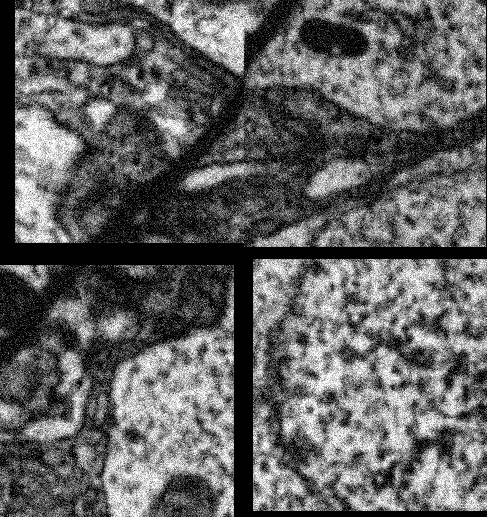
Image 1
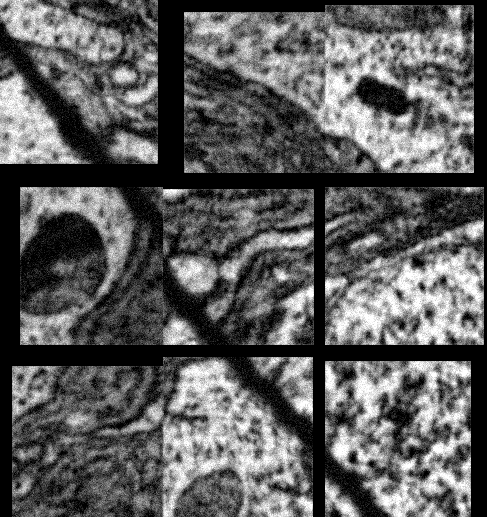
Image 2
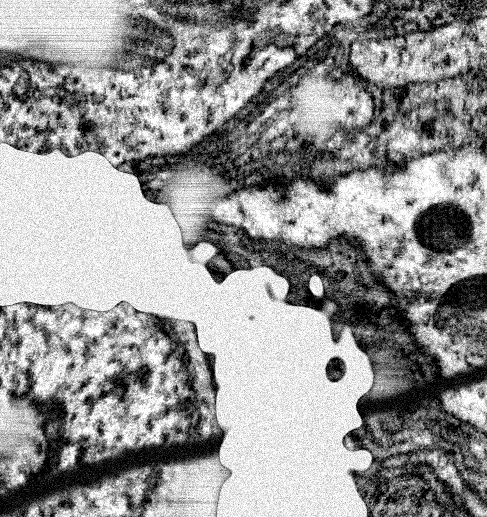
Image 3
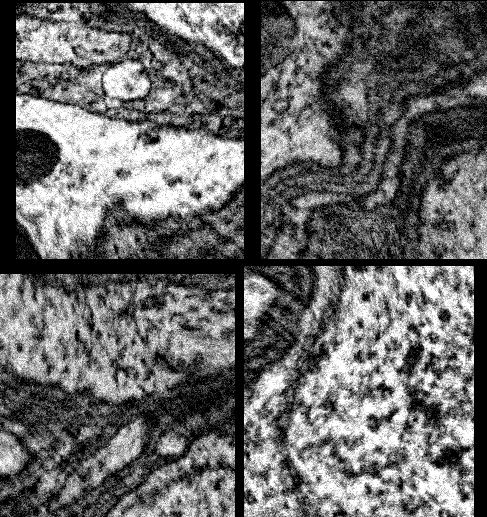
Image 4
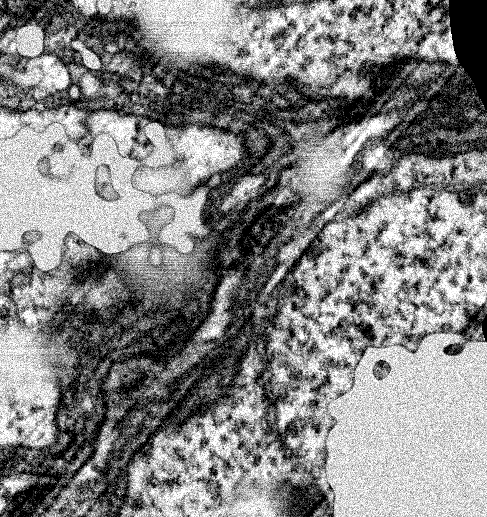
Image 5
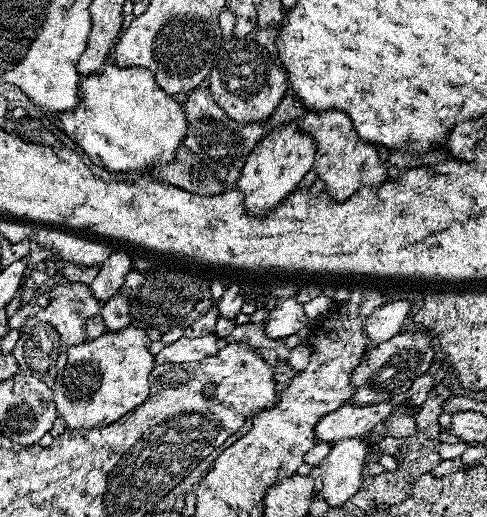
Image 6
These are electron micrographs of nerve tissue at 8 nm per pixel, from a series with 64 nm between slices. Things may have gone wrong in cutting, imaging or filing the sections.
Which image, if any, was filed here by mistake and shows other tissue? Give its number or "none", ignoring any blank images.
6

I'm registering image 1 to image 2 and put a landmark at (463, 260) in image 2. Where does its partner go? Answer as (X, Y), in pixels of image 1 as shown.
(438, 192)

